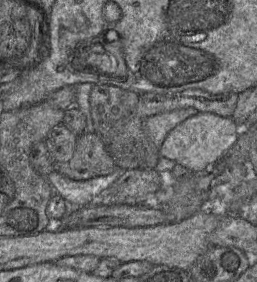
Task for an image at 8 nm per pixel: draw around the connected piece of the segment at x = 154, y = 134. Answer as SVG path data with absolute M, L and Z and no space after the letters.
M192 107L159 113L145 119L144 127L150 140L159 149L172 129L198 113Z

